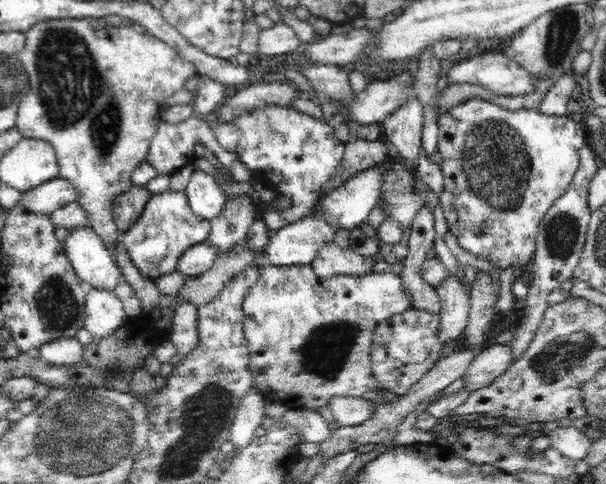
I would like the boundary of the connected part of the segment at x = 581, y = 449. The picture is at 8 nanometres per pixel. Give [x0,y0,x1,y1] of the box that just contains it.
[548,427,590,462]

